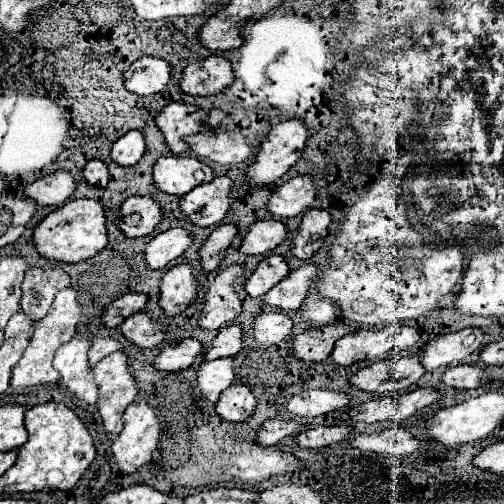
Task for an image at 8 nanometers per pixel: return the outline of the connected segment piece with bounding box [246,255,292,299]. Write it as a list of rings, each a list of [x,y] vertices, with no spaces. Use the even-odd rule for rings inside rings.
[[[270,255],[246,281],[246,291],[252,297],[260,299],[262,295],[266,295],[266,291],[270,291],[270,287],[274,287],[274,283],[280,283],[286,275],[290,275],[290,271],[292,269],[288,267],[288,261],[282,255]]]

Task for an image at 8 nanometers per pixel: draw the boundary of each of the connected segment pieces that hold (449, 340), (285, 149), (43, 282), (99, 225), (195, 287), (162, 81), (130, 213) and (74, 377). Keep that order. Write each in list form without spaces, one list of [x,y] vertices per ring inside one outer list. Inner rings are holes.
[[[468,327],[458,333],[448,333],[426,345],[418,359],[430,371],[436,367],[452,367],[460,365],[466,357],[480,351],[484,345],[486,333],[480,327]]]
[[[292,119],[276,125],[262,143],[256,161],[248,167],[250,185],[270,185],[278,181],[296,163],[296,159],[302,157],[306,141],[308,129],[304,119]]]
[[[30,267],[22,283],[22,291],[24,291],[20,301],[22,311],[32,321],[40,321],[48,313],[54,301],[54,295],[64,287],[70,287],[70,275],[64,269]]]
[[[72,199],[60,209],[52,211],[42,223],[34,229],[34,243],[42,257],[52,261],[76,263],[98,255],[108,245],[108,229],[106,229],[106,209],[96,199]]]
[[[184,263],[172,267],[164,275],[160,289],[160,307],[166,311],[166,315],[178,315],[194,303],[200,291],[200,281],[196,279],[192,265]]]
[[[142,57],[124,71],[124,85],[138,95],[154,95],[166,91],[172,77],[172,65],[160,57]]]
[[[130,197],[120,207],[122,223],[118,225],[128,237],[150,235],[162,221],[164,209],[152,197]]]
[[[72,337],[64,343],[54,357],[54,367],[60,371],[60,381],[86,403],[96,403],[98,383],[94,383],[92,369],[88,367],[88,351],[92,347],[90,337]]]

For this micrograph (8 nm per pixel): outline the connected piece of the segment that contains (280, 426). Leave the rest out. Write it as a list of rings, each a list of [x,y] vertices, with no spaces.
[[[272,419],[262,425],[256,441],[260,445],[268,447],[268,445],[276,445],[284,437],[296,437],[298,433],[302,433],[306,429],[310,429],[310,425],[304,425],[298,419]]]

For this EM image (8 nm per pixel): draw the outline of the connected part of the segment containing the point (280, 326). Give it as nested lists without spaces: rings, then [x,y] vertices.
[[[262,313],[254,323],[254,339],[274,345],[292,335],[292,319],[286,313]]]

